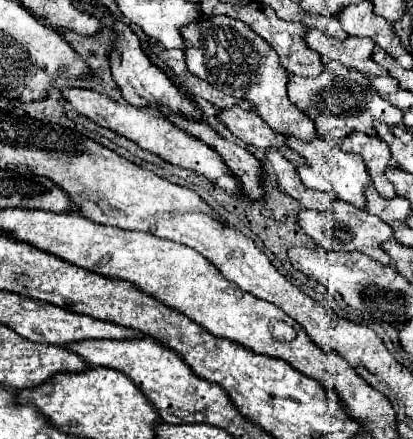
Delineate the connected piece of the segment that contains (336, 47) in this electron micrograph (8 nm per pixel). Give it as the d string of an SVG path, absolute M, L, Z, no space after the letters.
M308 30L306 36L304 36L306 44L316 50L324 64L328 62L340 62L344 66L352 66L360 72L366 72L366 74L374 74L374 76L388 76L388 70L378 66L374 60L372 60L372 52L374 52L374 40L370 38L356 38L356 36L350 36L348 40L336 40L332 36L326 36L322 34L320 30Z

